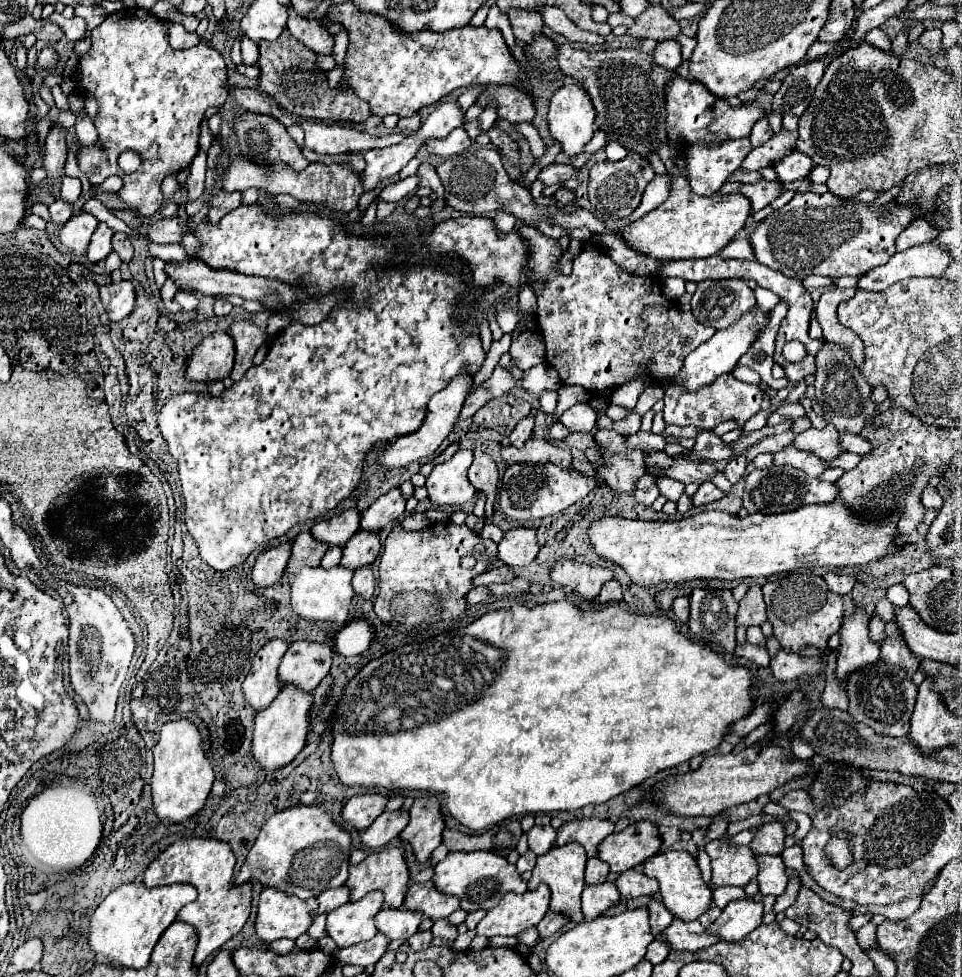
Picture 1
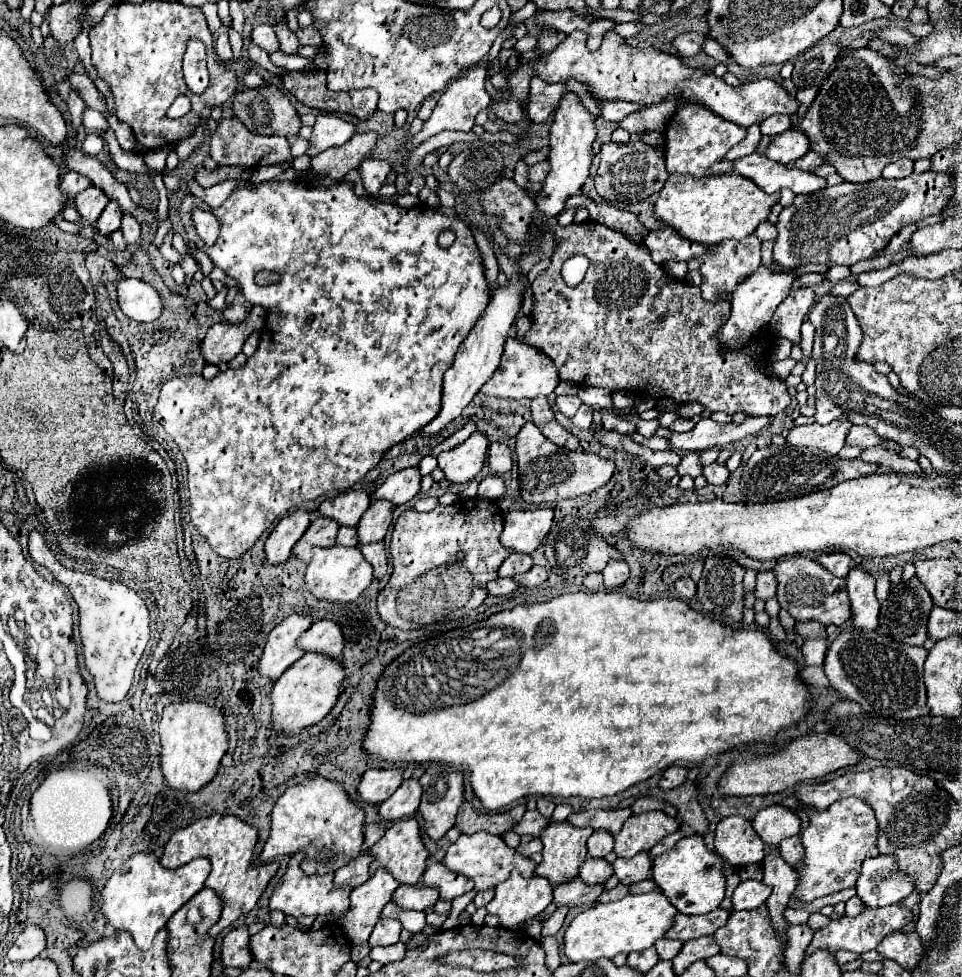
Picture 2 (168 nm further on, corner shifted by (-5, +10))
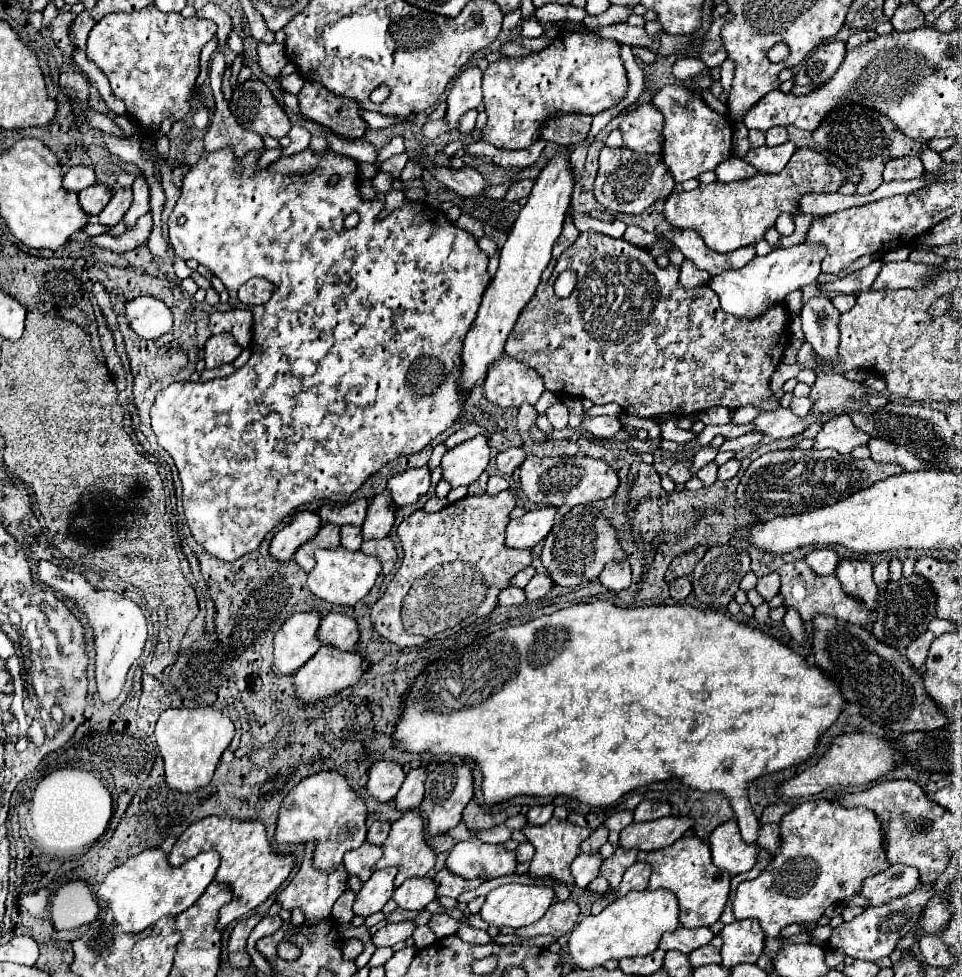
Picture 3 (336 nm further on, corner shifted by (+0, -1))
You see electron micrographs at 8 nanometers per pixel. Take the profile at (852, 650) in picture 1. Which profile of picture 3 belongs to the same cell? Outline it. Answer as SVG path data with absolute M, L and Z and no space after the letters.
M839 560L835 576L841 580L847 594L861 600L867 608L877 604L877 586L873 582L873 564L867 560Z

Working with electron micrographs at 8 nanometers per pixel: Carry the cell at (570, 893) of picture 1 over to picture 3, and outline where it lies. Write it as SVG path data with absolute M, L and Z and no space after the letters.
M551 818L547 824L535 826L535 824L527 824L523 828L523 834L527 836L527 840L535 846L535 856L531 860L531 868L529 874L531 876L553 876L559 882L565 884L573 884L571 872L569 872L569 864L571 860L579 854L579 844L587 838L587 834L591 834L589 828L579 828L575 824L571 824L569 820L557 820Z

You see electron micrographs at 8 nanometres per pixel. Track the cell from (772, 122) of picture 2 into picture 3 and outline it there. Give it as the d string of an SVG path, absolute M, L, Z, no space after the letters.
M779 126L769 128L765 134L767 134L767 146L779 146L779 144L785 144L789 140L787 130L779 128Z

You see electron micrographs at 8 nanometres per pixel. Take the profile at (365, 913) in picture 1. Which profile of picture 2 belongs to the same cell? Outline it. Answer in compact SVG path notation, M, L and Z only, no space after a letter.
M376 869L376 873L364 885L352 889L350 909L344 913L344 917L338 919L352 945L368 941L372 927L380 921L382 909L392 899L392 893L396 889L396 879L382 869Z

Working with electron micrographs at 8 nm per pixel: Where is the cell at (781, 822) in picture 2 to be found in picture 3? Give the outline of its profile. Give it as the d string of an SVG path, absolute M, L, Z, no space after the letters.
M777 802L777 804L769 804L765 810L763 810L763 816L761 816L761 824L779 824L781 816L787 814L793 806L791 804L785 804L785 802Z

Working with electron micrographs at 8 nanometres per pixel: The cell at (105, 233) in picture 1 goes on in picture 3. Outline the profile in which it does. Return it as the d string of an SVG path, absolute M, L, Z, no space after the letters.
M117 186L115 194L109 200L109 204L101 210L101 214L97 218L105 226L115 226L117 222L123 220L125 212L129 210L129 206L131 206L131 188Z

